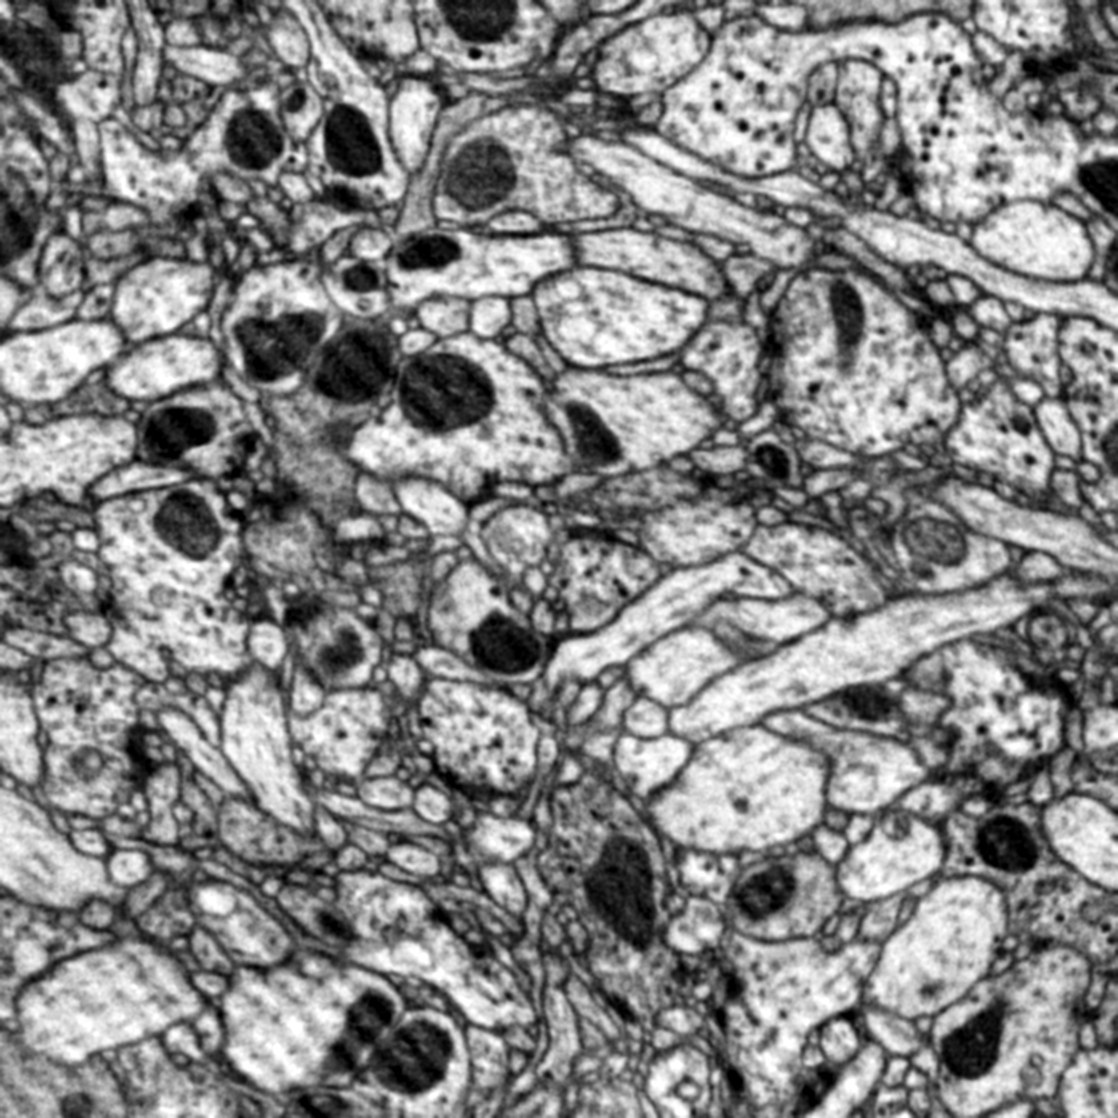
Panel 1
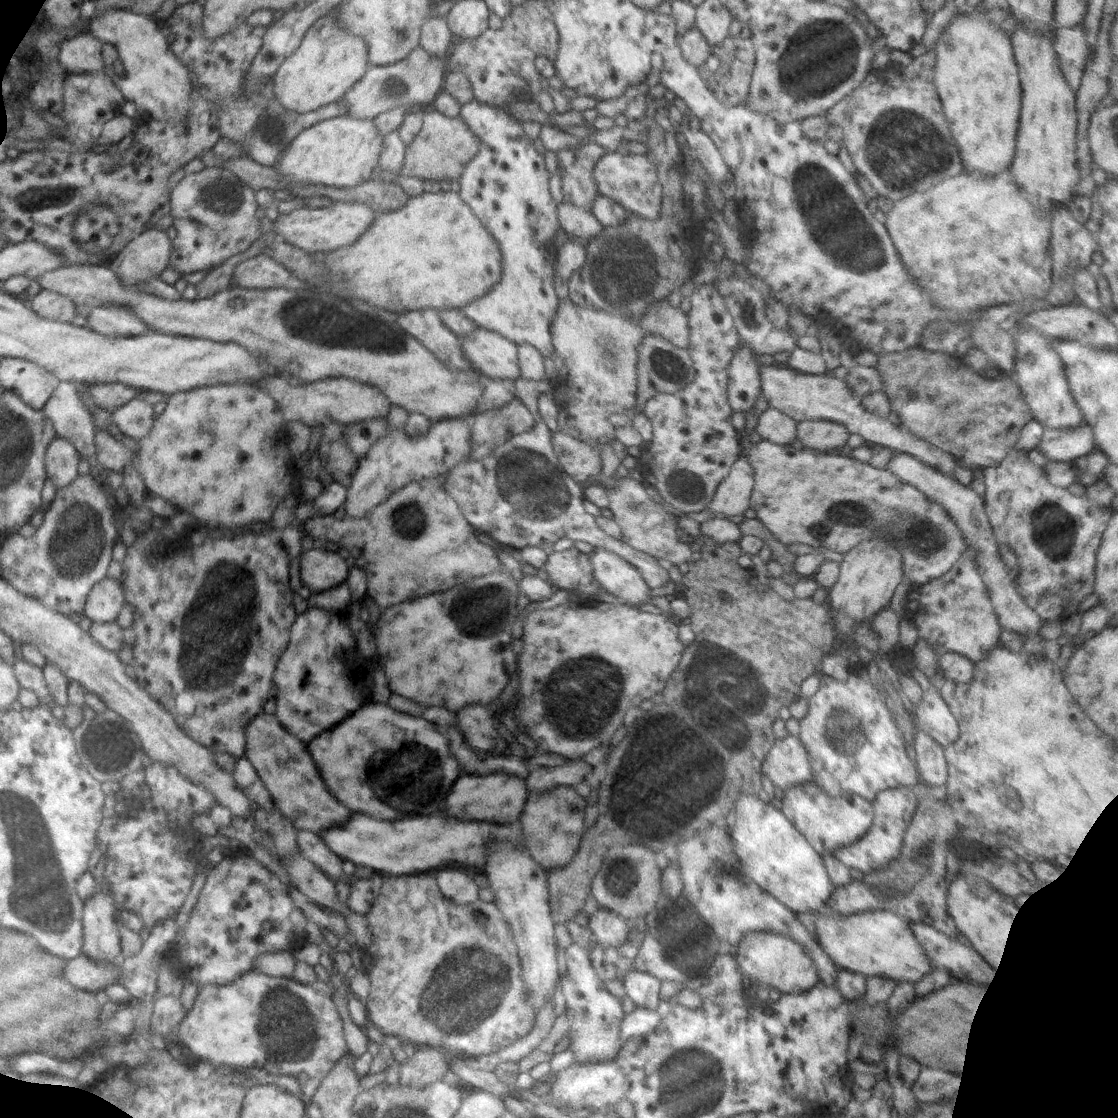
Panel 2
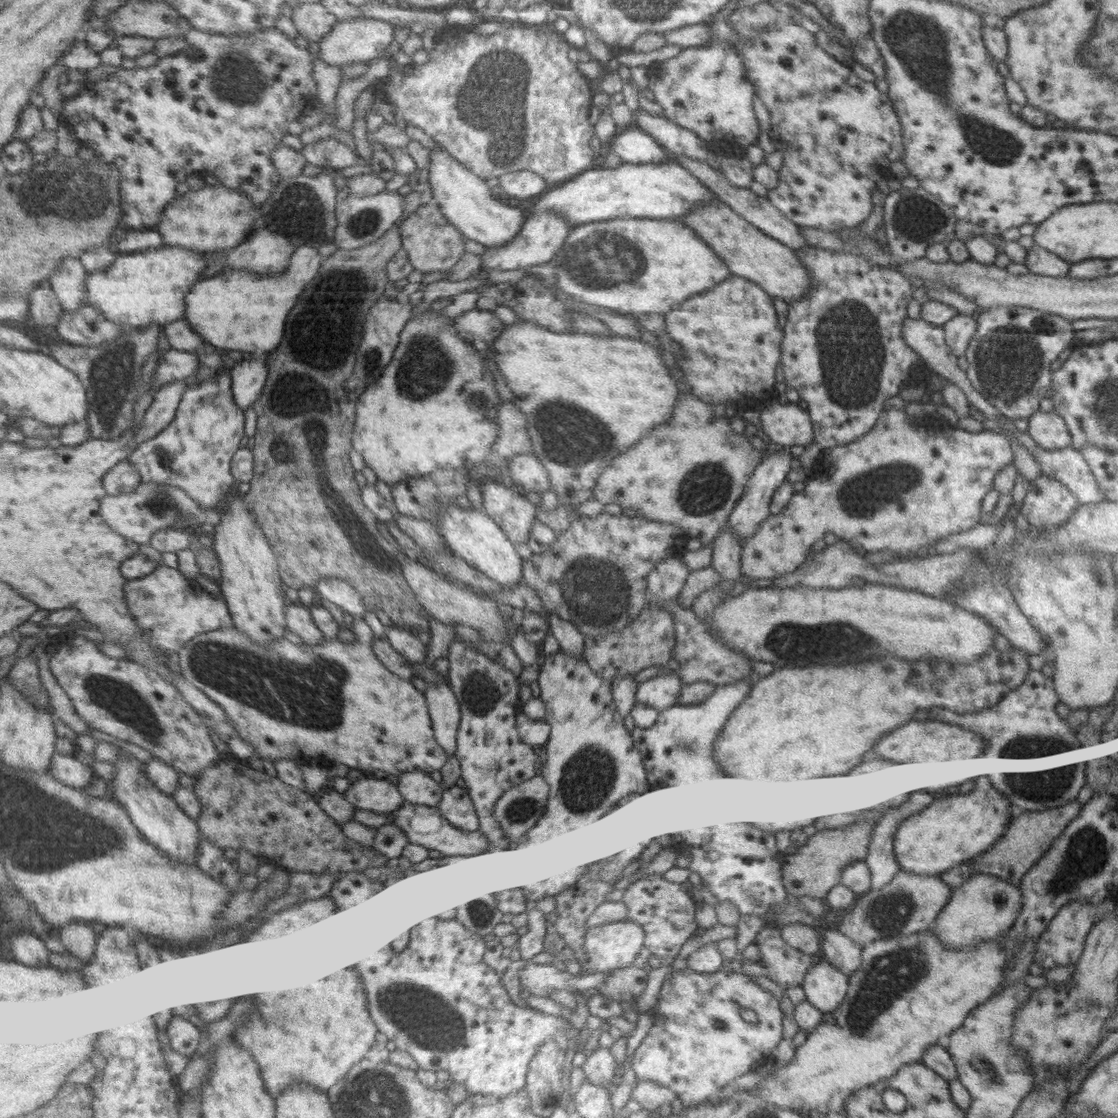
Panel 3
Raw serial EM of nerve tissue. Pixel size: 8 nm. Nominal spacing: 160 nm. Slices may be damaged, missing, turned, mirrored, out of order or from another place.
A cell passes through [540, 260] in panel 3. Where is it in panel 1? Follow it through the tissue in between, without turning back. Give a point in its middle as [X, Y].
[491, 314]

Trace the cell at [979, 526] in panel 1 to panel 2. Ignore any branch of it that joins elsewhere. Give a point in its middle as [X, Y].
[136, 418]

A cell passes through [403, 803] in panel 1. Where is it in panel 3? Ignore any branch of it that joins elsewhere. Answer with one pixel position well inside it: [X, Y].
[380, 796]

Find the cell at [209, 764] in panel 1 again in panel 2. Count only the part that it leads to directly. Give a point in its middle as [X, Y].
[806, 396]

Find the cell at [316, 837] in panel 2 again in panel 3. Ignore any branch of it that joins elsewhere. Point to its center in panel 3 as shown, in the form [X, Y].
[632, 146]

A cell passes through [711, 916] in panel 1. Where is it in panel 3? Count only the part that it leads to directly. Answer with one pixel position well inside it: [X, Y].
[615, 944]

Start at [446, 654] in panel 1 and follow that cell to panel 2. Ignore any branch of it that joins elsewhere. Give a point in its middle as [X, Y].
[719, 529]

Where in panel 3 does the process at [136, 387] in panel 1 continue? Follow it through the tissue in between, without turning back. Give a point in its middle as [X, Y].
[241, 311]

